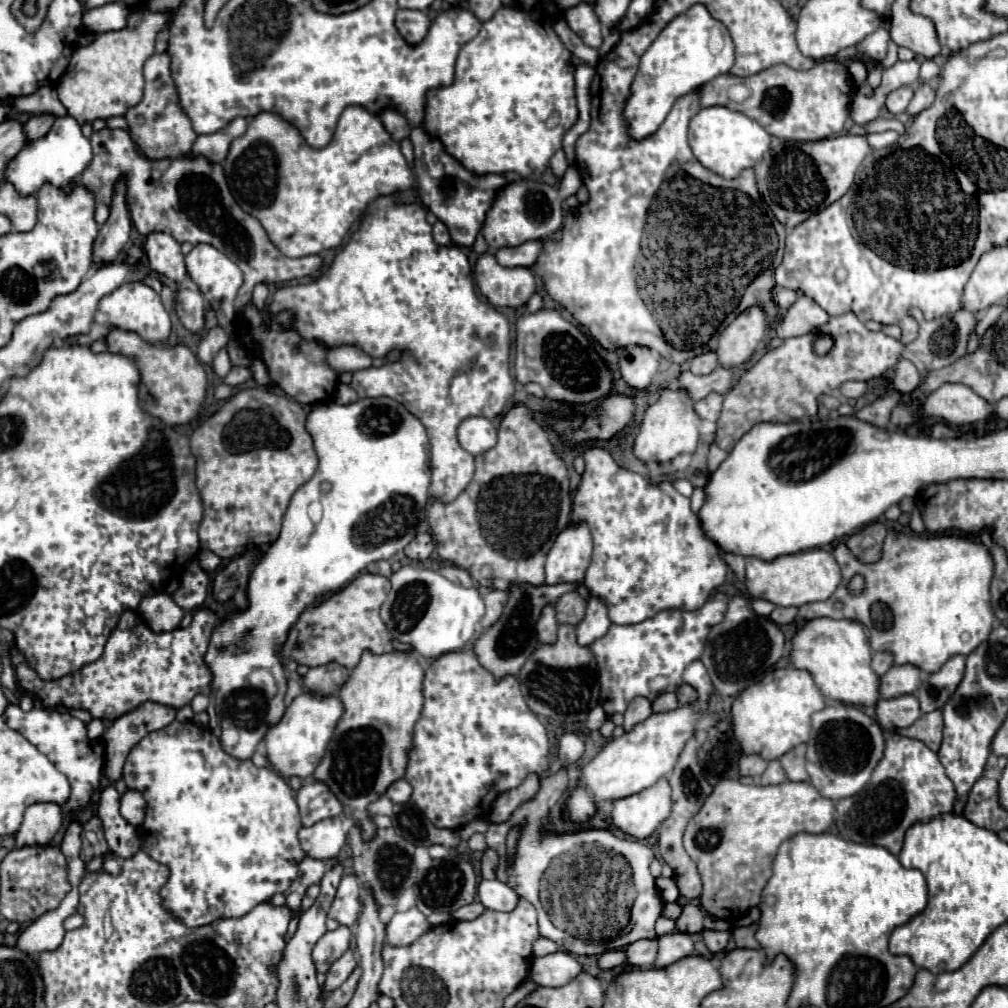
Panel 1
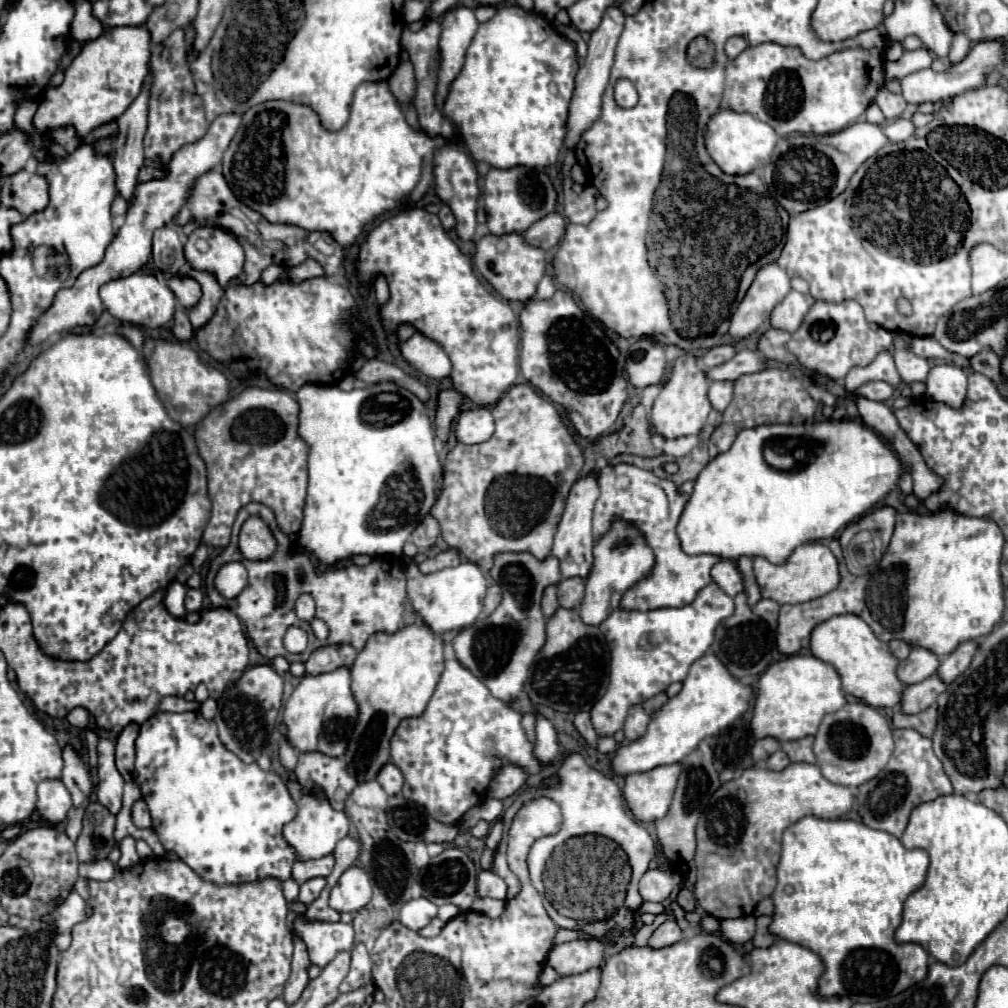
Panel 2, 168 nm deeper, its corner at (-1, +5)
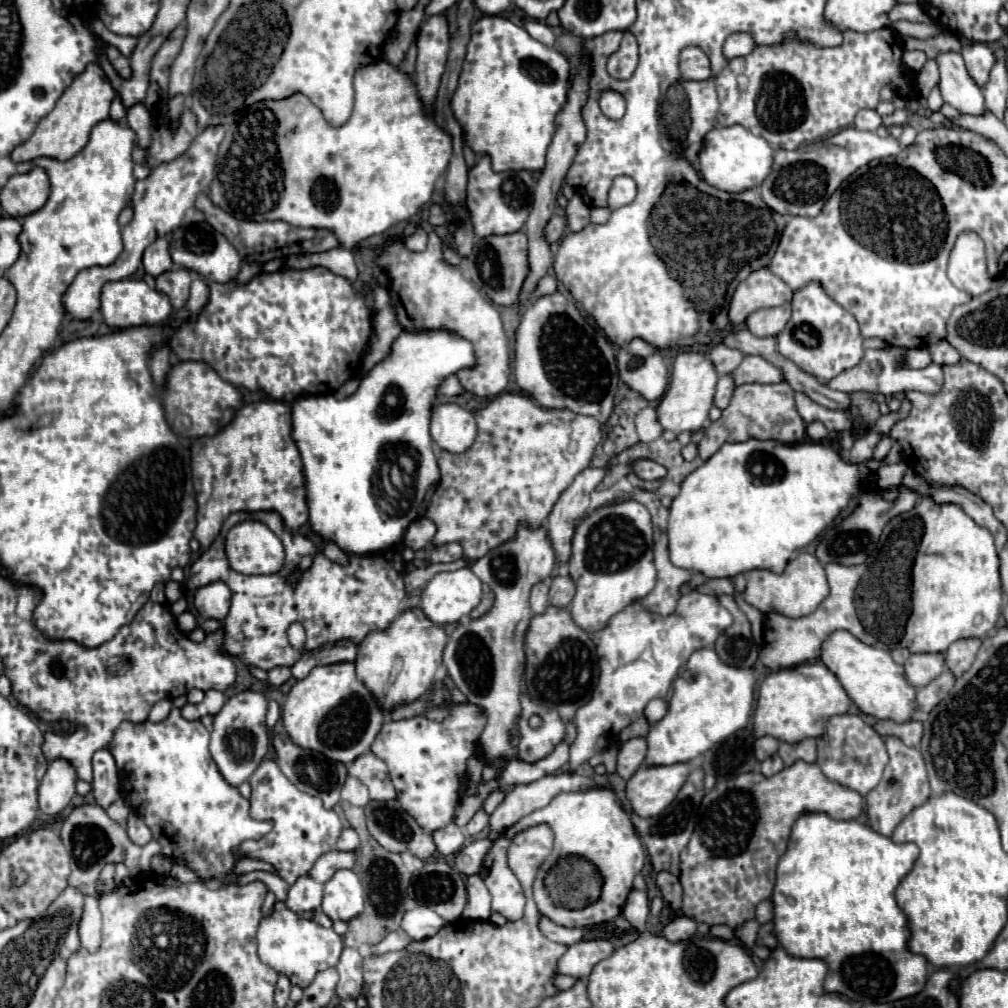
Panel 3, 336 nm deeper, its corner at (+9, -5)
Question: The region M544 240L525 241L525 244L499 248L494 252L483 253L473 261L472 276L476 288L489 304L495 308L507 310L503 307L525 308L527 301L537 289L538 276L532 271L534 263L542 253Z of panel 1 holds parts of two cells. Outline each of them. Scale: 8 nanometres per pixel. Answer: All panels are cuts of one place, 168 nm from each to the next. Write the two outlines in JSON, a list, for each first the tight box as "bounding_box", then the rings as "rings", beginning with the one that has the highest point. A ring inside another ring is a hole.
[{"bounding_box":[494,240,544,268],"rings":[[[544,240],[525,241],[525,244],[522,245],[499,248],[494,251],[494,255],[499,264],[505,267],[532,268],[542,253]]]},{"bounding_box":[472,252,538,310],"rings":[[[494,252],[483,253],[475,257],[477,263],[473,261],[472,276],[476,288],[489,304],[495,308],[507,310],[503,307],[521,307],[525,308],[527,301],[534,295],[537,289],[538,276],[530,267],[505,267],[500,265]]]}]

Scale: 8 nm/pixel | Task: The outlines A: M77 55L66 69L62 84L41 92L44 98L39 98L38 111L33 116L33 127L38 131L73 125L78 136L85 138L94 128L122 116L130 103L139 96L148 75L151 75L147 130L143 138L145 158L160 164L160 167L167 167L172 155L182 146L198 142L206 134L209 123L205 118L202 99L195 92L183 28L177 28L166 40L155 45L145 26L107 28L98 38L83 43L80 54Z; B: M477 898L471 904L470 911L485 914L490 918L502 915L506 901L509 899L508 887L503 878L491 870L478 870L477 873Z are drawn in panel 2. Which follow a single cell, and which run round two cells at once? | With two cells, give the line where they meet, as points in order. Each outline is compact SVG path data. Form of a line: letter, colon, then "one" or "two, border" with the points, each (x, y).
A: two, border (153, 45), (150, 48), (148, 63), (150, 74)
B: two, border (478, 896), (491, 898), (504, 900)

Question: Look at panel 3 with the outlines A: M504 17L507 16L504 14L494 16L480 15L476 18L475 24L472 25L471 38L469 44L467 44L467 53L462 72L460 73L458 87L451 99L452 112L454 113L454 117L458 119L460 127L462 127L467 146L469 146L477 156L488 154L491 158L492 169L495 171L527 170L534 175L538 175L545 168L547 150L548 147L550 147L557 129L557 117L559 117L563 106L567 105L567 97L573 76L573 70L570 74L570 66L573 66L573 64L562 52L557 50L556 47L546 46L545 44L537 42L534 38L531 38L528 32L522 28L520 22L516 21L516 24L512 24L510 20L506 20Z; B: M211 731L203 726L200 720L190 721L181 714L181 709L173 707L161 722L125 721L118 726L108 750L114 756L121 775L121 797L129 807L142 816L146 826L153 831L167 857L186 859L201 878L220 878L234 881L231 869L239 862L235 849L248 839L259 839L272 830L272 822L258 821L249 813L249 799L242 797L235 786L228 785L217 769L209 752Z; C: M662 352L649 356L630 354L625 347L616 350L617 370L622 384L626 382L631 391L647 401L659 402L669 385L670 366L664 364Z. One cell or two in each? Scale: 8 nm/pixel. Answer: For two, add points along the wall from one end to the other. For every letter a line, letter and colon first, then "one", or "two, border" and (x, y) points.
A: one
B: one
C: one

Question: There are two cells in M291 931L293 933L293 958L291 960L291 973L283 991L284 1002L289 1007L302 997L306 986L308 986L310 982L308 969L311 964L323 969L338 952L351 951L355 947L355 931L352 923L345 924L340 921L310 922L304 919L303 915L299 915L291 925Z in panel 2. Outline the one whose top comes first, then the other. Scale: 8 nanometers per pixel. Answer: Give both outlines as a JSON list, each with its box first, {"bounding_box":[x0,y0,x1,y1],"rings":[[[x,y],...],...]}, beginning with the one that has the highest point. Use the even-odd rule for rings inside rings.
[{"bounding_box":[291,915,355,969],"rings":[[[299,915],[291,925],[291,931],[306,943],[310,963],[322,969],[338,952],[351,951],[355,947],[352,923],[310,922],[303,915]]]},{"bounding_box":[283,935,311,1005],"rings":[[[293,935],[293,958],[291,973],[283,991],[284,1002],[290,1005],[302,997],[306,986],[310,982],[308,969],[311,966],[306,943],[299,936]]]}]

